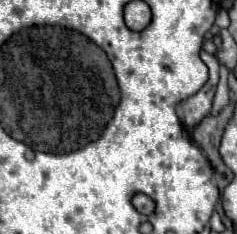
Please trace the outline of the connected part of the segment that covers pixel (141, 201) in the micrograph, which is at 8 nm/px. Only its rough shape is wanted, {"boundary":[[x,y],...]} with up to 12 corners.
{"boundary":[[136,193],[132,205],[140,213],[152,213],[154,201]]}

